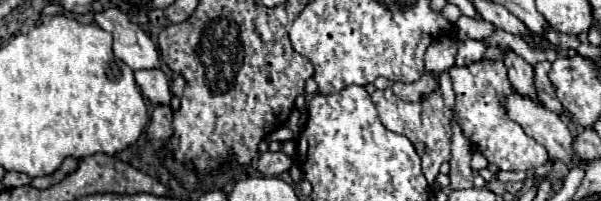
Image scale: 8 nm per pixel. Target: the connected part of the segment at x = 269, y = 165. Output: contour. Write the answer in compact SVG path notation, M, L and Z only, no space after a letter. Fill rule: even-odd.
M277 151L277 153L263 153L257 161L257 169L263 173L263 175L269 175L269 177L275 177L275 175L281 175L283 171L287 171L291 167L293 159L287 157L283 151Z

